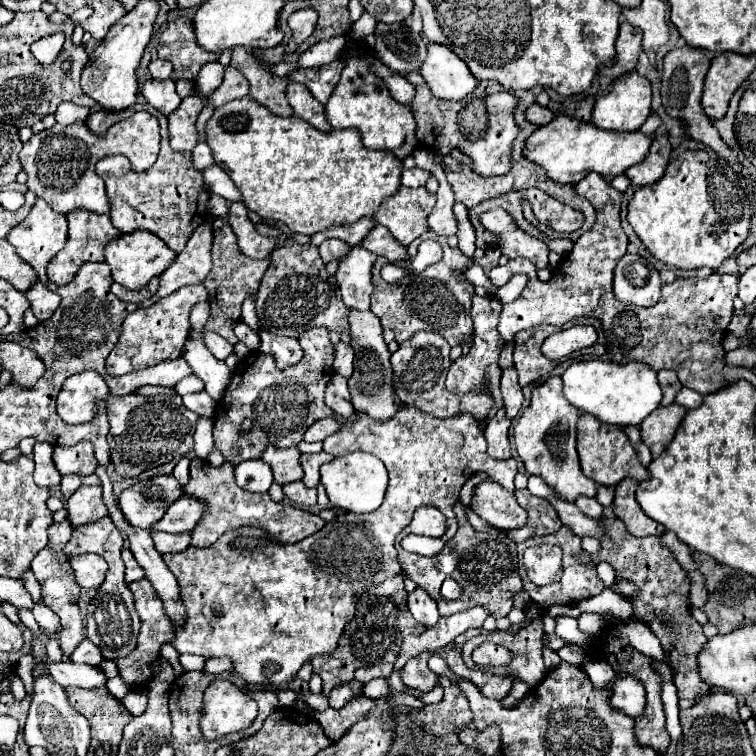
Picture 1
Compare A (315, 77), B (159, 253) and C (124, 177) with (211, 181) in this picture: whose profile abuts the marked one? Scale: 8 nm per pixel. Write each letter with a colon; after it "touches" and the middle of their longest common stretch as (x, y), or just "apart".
A: apart
B: apart
C: touches (204, 183)

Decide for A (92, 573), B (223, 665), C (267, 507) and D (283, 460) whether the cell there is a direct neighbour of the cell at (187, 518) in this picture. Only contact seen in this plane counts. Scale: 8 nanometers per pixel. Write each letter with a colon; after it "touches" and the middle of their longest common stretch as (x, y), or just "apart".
A: apart
B: apart
C: touches (203, 510)
D: apart

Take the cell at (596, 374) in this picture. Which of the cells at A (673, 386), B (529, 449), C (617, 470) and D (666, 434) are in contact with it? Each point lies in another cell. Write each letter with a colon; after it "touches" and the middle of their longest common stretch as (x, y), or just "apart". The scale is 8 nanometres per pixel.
A: touches (660, 387)
B: touches (567, 399)
C: touches (601, 421)
D: touches (649, 414)

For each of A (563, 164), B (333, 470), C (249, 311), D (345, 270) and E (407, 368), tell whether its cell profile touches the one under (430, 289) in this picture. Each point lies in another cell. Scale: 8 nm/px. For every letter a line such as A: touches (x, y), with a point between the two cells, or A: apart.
A: apart
B: apart
C: apart
D: touches (372, 283)
E: touches (428, 331)

